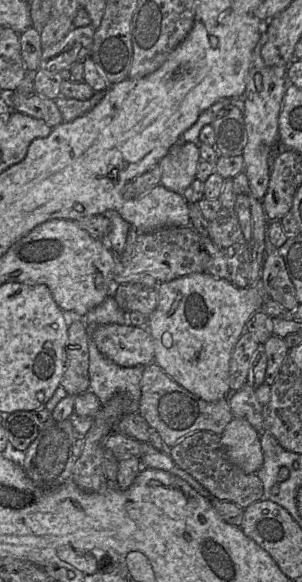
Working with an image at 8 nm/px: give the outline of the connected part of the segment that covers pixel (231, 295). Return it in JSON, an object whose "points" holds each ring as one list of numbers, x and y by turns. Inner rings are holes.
{"points":[[199,272,159,284,157,294,156,309,146,325,154,339,154,363,204,401,228,400,229,363,234,346,248,319,269,298,263,282,238,288,230,280]]}

